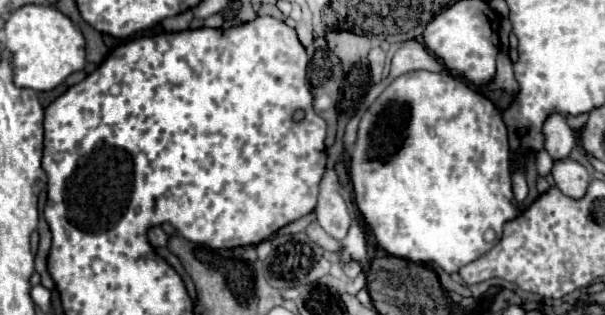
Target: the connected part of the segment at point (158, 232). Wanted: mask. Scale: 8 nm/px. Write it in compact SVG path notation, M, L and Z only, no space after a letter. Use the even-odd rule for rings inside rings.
M151 227L147 231L147 239L153 247L165 247L167 245L167 233L161 227Z

